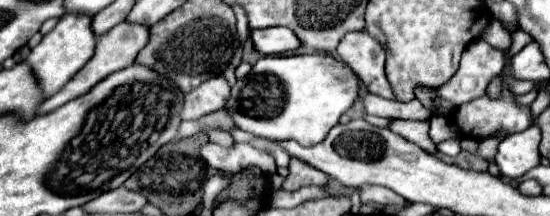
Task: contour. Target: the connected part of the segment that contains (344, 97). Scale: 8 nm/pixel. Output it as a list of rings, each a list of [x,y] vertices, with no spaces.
[[[294,54],[264,56],[252,72],[232,86],[226,110],[240,130],[270,140],[296,140],[314,146],[326,138],[340,116],[360,98],[360,78],[338,58],[330,54]]]

